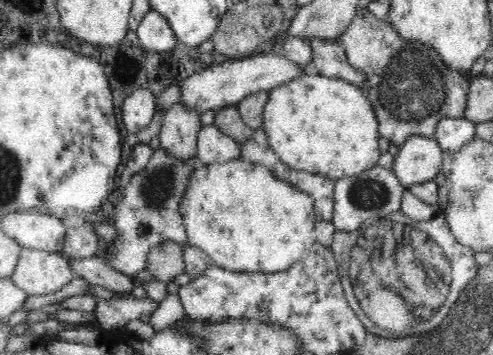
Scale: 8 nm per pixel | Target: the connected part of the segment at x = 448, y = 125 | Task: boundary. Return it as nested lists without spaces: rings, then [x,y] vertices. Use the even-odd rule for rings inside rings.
[[[444,117],[437,122],[435,135],[437,145],[443,151],[460,150],[476,137],[475,124],[466,117]]]

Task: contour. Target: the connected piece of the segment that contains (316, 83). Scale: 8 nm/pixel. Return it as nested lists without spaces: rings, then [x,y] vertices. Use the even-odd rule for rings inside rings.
[[[310,70],[272,87],[261,128],[280,160],[299,171],[335,180],[379,164],[379,122],[372,103],[365,90],[336,77]]]

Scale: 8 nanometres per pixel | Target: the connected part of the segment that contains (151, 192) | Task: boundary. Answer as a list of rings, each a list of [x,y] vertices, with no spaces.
[[[164,149],[154,150],[142,172],[128,173],[122,190],[123,195],[115,202],[114,226],[117,237],[109,248],[105,264],[129,277],[135,278],[140,270],[147,268],[147,253],[162,241],[186,245],[186,229],[179,213],[179,204],[188,186],[189,175],[199,163],[189,160],[178,164]]]

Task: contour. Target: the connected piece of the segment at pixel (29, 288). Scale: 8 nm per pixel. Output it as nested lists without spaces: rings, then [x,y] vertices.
[[[22,247],[10,278],[28,295],[43,295],[60,290],[73,276],[61,254]]]

